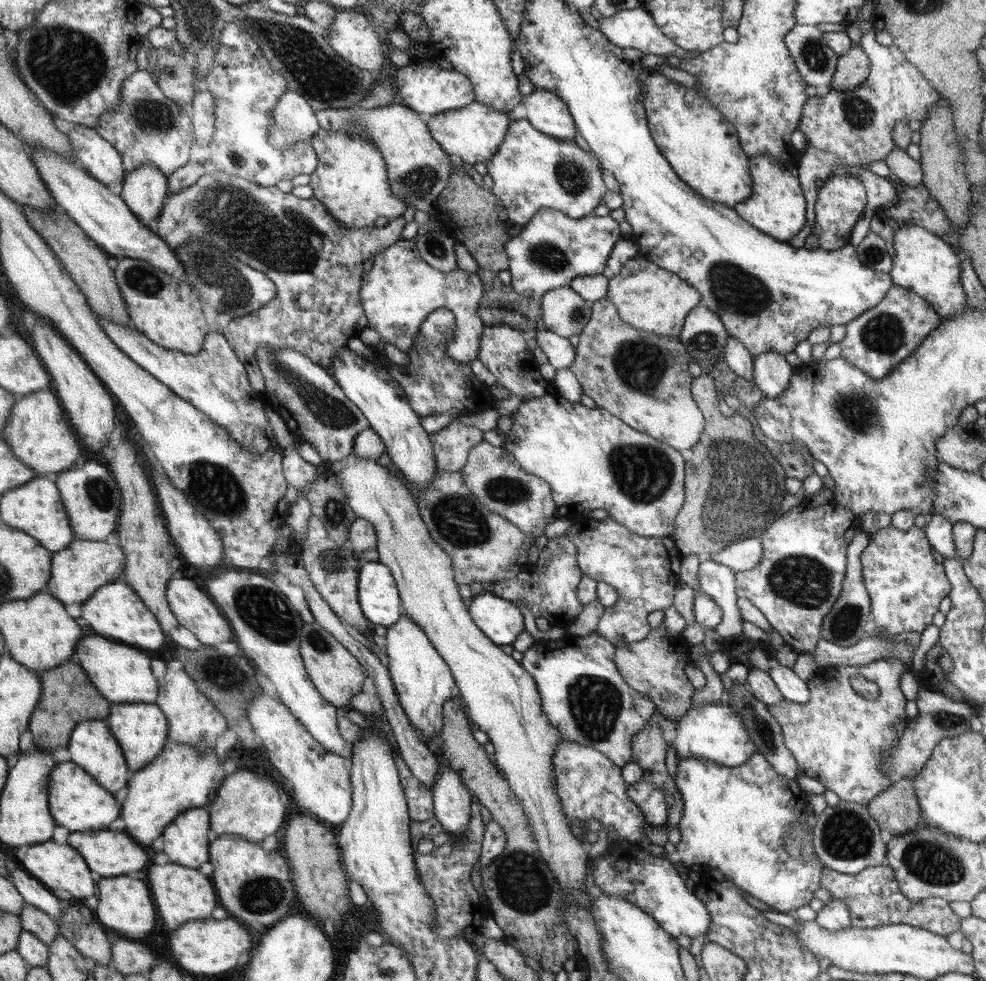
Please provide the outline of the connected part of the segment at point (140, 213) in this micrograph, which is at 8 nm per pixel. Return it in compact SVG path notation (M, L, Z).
M148 163L128 173L119 195L127 201L128 208L139 217L142 224L153 228L163 210L162 200L168 190L167 176Z

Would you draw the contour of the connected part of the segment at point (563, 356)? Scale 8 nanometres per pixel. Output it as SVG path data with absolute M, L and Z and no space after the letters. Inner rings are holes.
M534 329L532 335L534 346L540 346L548 357L548 362L556 369L566 369L573 363L575 347L567 338L558 336L548 329Z

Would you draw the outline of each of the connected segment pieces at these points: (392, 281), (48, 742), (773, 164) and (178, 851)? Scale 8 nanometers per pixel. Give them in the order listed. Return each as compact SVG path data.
M401 238L398 243L388 247L386 251L375 255L372 269L364 275L362 291L363 309L367 315L370 328L378 332L382 344L390 343L400 350L407 351L414 346L415 338L419 334L420 327L431 312L440 309L448 309L455 316L455 336L447 344L448 354L453 359L461 363L468 364L471 360L476 360L479 355L479 340L483 335L483 328L487 325L483 322L479 312L479 304L482 302L484 294L483 281L478 274L466 272L462 268L457 268L452 272L440 272L440 269L432 268L432 265L419 255L415 239Z
M75 660L51 670L44 670L42 687L42 696L28 728L33 734L33 743L41 750L52 753L56 748L66 746L69 743L68 738L71 738L70 732L75 730L79 723L86 720L106 720L110 714L112 702L96 690L88 675Z
M760 155L750 158L750 171L754 180L752 195L737 204L735 211L760 232L789 243L806 224L806 199L798 182L799 168L790 160Z
M204 807L184 811L163 830L164 854L170 856L170 862L184 864L186 868L200 868L200 864L208 862L208 832L211 829L211 816Z

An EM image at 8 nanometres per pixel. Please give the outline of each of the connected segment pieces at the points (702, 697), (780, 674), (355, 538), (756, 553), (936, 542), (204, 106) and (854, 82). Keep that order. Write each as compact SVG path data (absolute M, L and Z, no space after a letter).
M710 651L707 652L707 655L702 655L694 664L694 666L704 672L707 683L702 689L694 691L689 709L720 701L722 694L724 694L724 689L726 689L726 679L724 675L714 671L712 665L709 663L709 657Z
M778 664L772 666L767 673L776 683L784 699L798 704L807 704L810 700L811 692L809 687L811 683L802 680L792 669Z
M357 517L350 526L348 543L354 551L354 557L368 562L379 562L378 538L375 526Z
M759 538L733 543L714 555L703 554L701 561L714 561L732 568L736 573L744 573L757 568L763 560L764 548Z
M933 514L928 517L928 522L924 527L926 539L942 557L948 560L958 560L956 553L955 536L952 522L944 516Z
M204 89L193 96L189 106L192 112L190 117L194 124L195 142L202 147L208 147L215 131L214 103L215 96Z
M852 44L852 49L844 55L839 55L835 78L830 89L838 91L854 90L866 82L871 73L871 61L858 44Z

